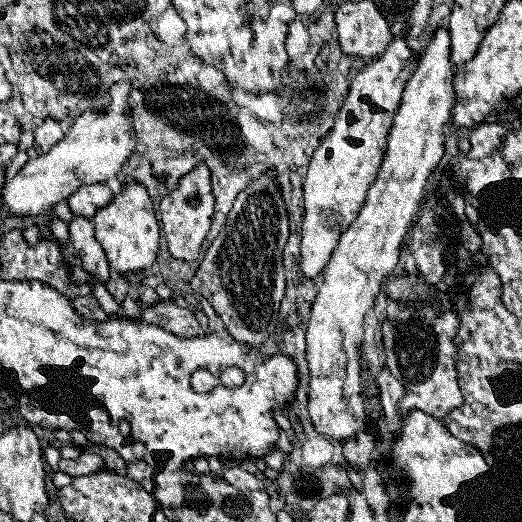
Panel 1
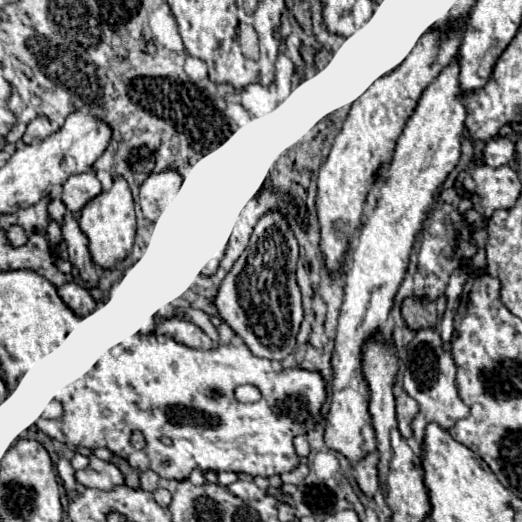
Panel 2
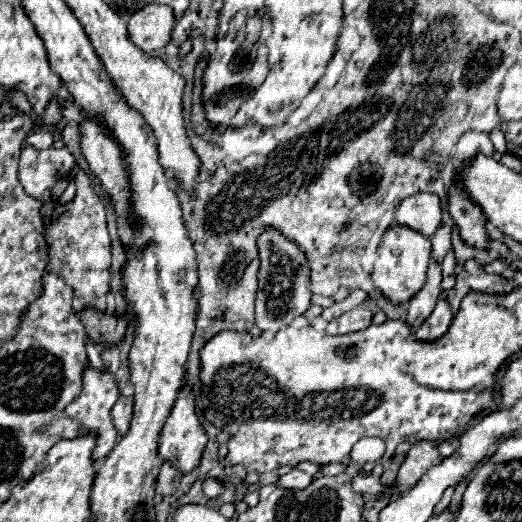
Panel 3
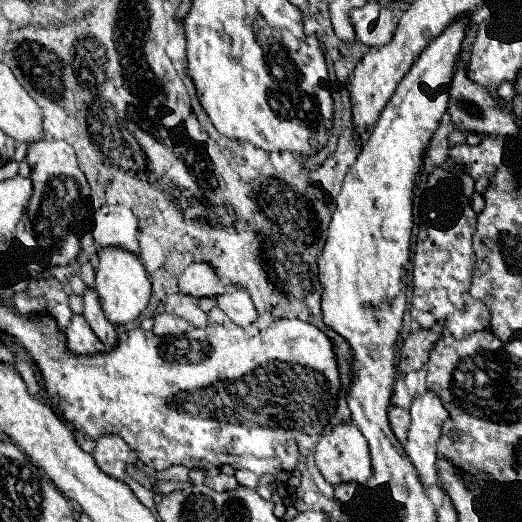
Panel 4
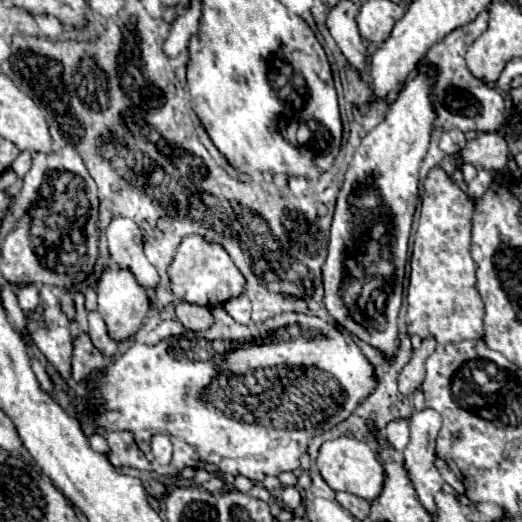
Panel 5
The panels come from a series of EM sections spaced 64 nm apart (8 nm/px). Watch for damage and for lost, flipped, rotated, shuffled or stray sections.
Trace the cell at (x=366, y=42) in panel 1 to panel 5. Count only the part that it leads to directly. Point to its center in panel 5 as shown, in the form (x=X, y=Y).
(x=377, y=17)

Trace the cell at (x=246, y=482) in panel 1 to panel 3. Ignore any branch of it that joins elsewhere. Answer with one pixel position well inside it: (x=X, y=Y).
(x=296, y=480)

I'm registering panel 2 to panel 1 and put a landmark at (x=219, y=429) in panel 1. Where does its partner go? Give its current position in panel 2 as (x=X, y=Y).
(x=231, y=441)

